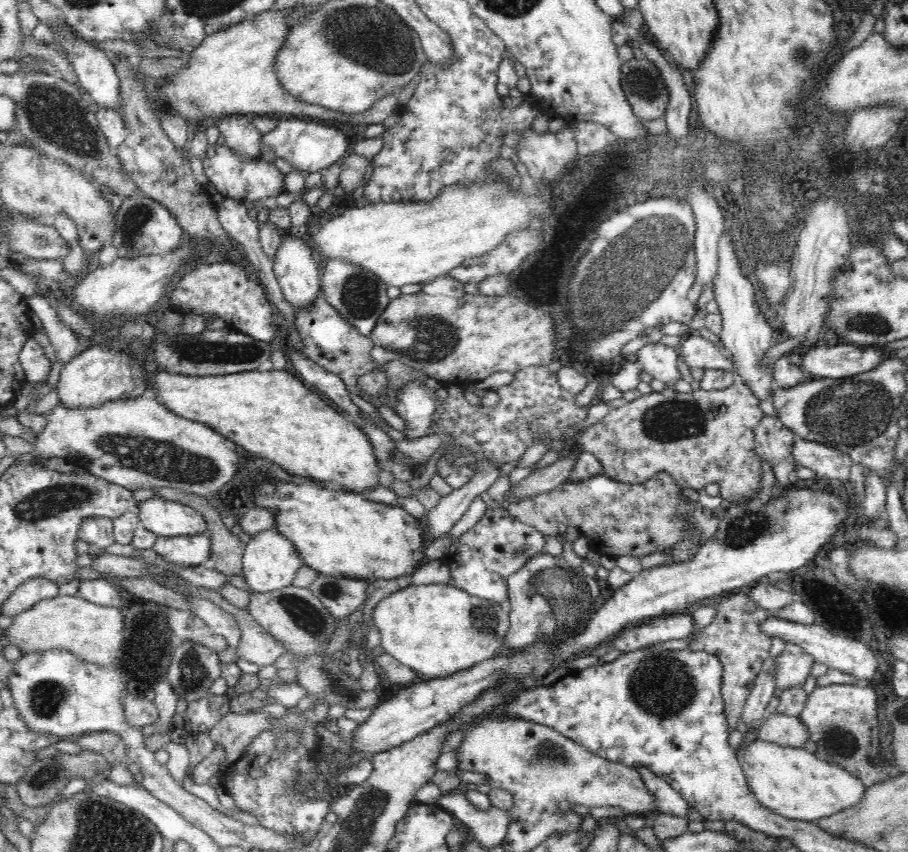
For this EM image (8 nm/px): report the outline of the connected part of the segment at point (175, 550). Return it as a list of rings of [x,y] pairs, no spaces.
[[[207,534],[159,537],[153,548],[166,562],[186,568],[204,565],[210,560],[211,541]]]

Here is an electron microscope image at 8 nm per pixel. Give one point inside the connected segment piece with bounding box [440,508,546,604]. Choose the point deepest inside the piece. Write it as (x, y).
(480, 561)

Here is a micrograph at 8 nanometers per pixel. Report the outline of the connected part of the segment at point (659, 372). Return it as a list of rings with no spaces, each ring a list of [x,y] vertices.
[[[661,343],[644,345],[637,351],[637,360],[646,372],[652,374],[654,381],[663,381],[665,387],[673,388],[673,384],[681,378],[678,373],[678,353],[674,347]]]

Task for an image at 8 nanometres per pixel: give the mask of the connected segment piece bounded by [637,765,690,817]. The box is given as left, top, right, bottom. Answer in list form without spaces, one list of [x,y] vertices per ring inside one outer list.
[[[637,766],[644,784],[648,787],[650,795],[656,799],[656,808],[660,813],[674,815],[677,817],[687,817],[689,804],[674,790],[663,778],[660,778],[650,771],[650,769]]]

